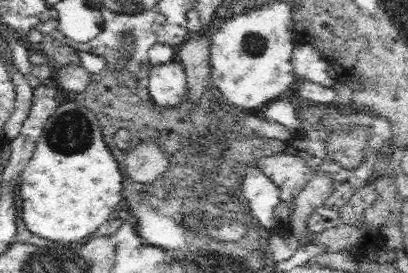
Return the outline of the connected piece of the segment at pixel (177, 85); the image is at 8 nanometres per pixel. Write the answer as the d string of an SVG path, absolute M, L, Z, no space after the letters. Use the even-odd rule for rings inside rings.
M175 59L154 65L149 71L147 89L150 101L163 112L182 101L187 91L186 72L182 63Z

